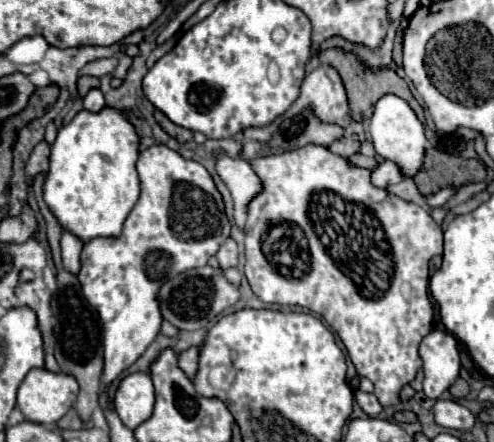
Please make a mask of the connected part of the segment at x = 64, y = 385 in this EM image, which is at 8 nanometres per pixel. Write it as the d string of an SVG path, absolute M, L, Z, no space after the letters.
M31 369L19 387L17 405L29 421L51 425L67 413L77 393L79 385L69 373Z

